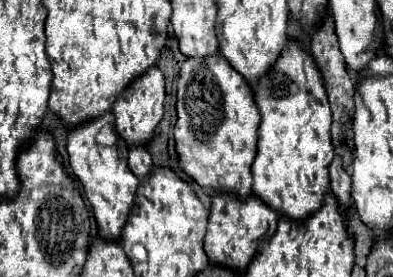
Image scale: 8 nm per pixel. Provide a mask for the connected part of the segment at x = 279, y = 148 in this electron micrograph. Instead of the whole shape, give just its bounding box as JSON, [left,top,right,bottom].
[253,42,333,220]

